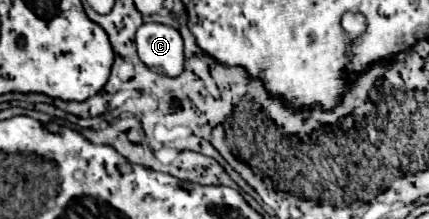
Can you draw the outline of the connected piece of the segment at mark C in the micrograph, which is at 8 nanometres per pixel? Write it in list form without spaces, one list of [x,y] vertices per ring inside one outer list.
[[[143,24],[137,30],[139,58],[157,74],[179,76],[183,72],[183,38],[167,24]]]

